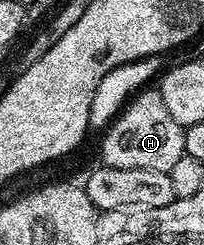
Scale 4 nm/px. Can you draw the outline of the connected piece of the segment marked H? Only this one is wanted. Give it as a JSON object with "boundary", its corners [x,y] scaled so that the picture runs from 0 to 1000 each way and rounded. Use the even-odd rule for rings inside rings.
{"boundary":[[[735,363],[672,380],[505,535],[510,584],[490,596],[505,673],[559,686],[755,686],[755,702],[824,702],[907,629],[902,531],[853,473],[833,473],[814,424],[794,424],[784,380]]]}

